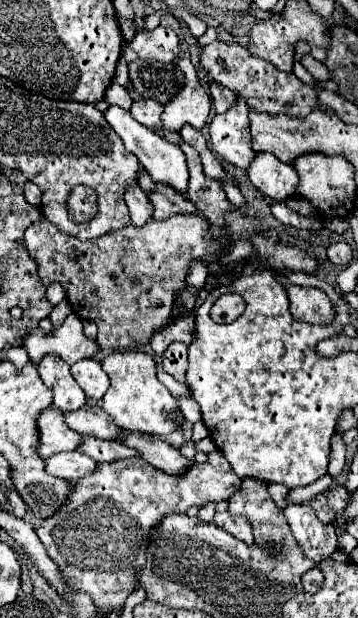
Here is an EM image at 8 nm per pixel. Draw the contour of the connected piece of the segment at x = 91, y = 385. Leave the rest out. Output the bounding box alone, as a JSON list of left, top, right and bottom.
[71,358,109,400]

